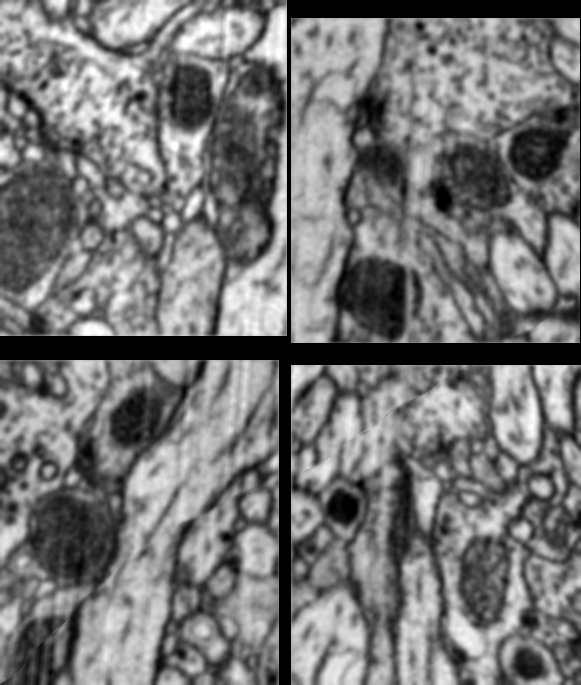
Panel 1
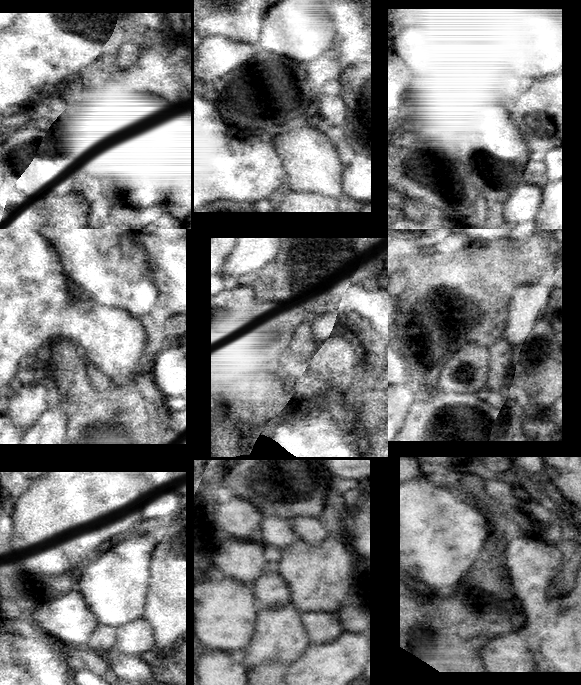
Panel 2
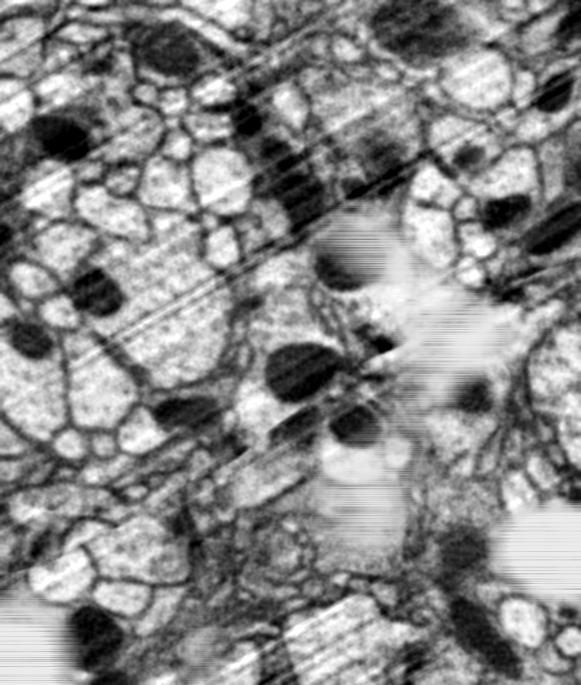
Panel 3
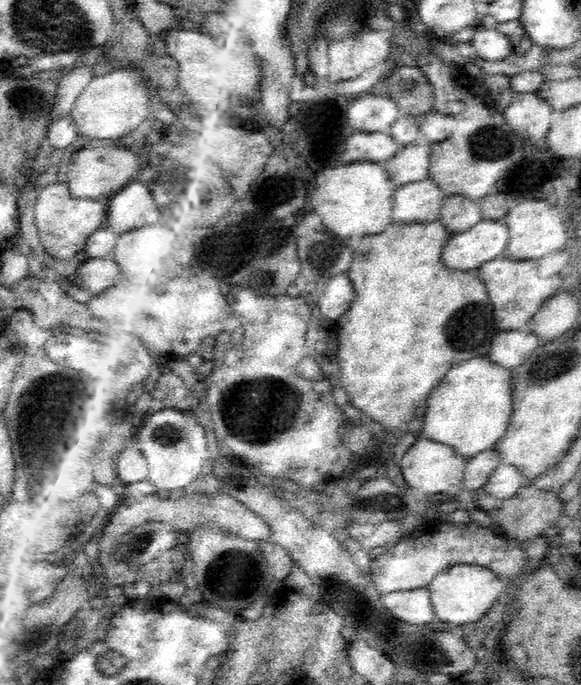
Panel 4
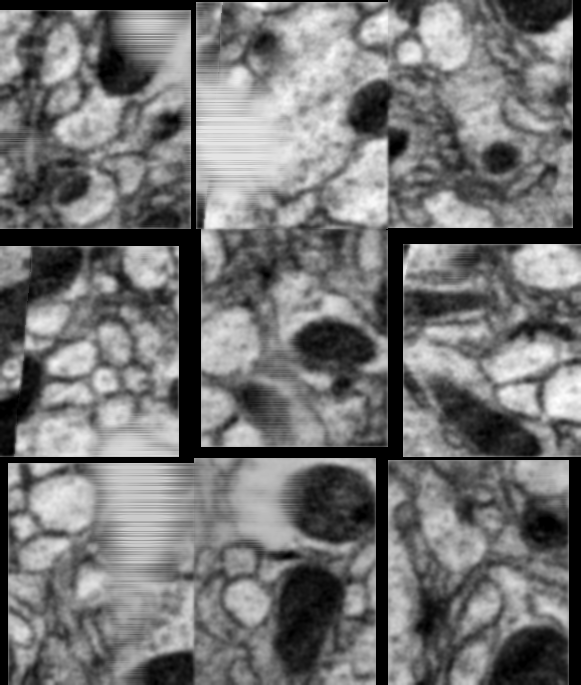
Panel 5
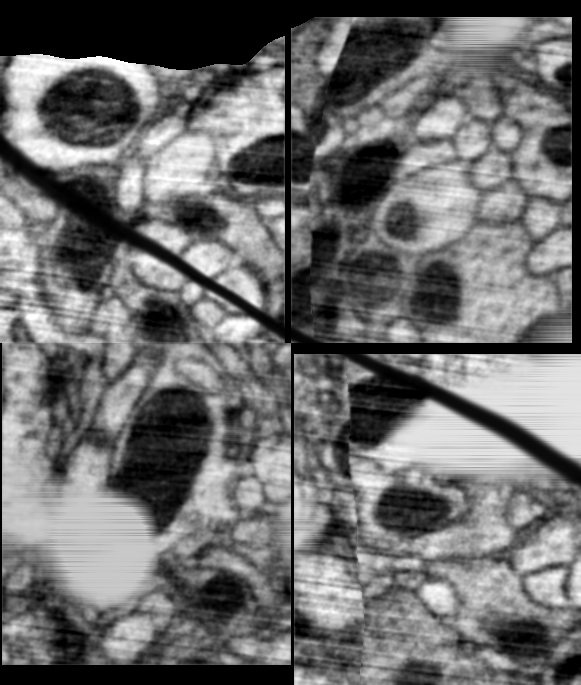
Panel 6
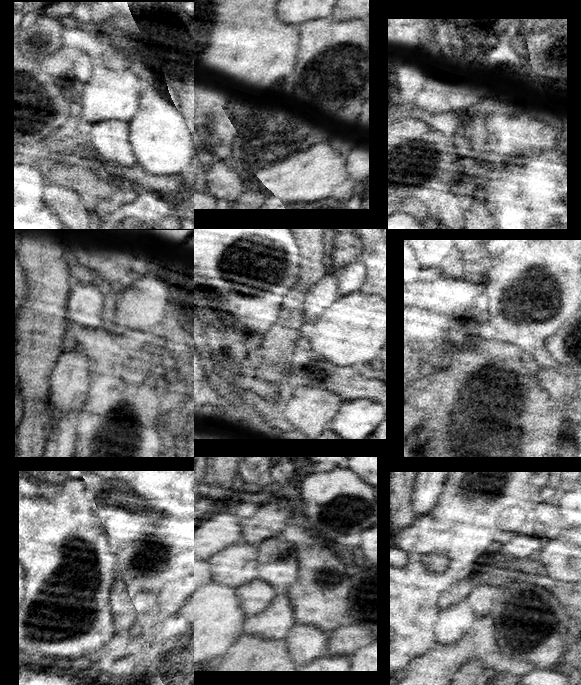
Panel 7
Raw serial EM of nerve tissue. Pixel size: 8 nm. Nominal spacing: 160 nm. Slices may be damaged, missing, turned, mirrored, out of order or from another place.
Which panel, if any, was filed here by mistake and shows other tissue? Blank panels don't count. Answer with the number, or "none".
1

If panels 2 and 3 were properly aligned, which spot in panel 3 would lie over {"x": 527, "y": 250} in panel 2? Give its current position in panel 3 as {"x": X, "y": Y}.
{"x": 298, "y": 65}

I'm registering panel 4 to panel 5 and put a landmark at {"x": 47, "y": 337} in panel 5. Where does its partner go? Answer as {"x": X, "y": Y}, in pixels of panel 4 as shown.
{"x": 350, "y": 85}

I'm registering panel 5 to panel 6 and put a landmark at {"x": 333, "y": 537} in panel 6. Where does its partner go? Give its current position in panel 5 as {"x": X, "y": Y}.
{"x": 495, "y": 78}

